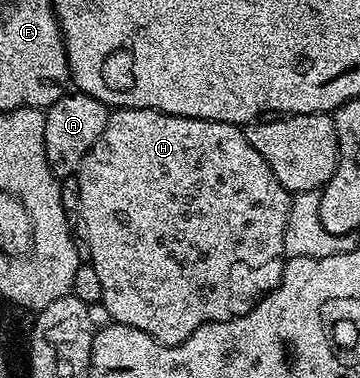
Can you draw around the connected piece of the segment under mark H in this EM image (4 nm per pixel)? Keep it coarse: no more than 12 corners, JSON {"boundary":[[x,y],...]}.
{"boundary":[[111,111],[76,175],[113,323],[182,344],[283,255],[237,124]]}

